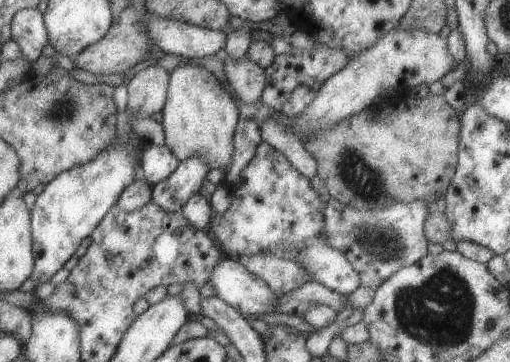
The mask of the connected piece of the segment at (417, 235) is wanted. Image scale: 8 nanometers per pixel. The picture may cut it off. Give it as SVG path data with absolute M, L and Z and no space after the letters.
M329 198L323 209L324 225L320 237L326 241L328 247L338 249L348 259L348 263L358 274L359 285L375 292L378 285L388 279L391 273L416 263L428 254L423 225L432 209L424 201L414 199L410 203L392 201L386 203L382 209L358 211L354 207L342 205L337 199Z

